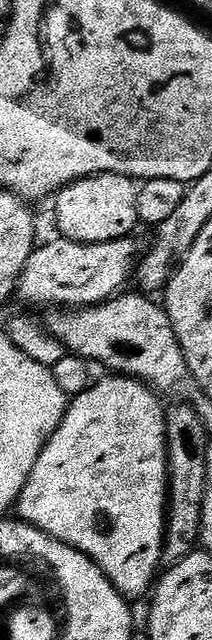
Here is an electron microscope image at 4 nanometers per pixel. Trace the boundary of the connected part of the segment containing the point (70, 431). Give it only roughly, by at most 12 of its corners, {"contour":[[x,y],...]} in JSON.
{"contour":[[98,378],[17,516],[129,601],[162,561],[165,404]]}

